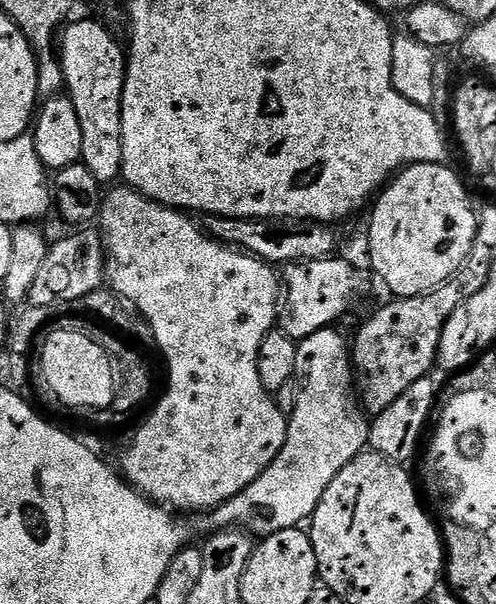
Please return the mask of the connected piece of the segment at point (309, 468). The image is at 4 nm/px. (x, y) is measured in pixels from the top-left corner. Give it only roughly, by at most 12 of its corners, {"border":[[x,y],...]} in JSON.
{"border":[[298,341],[279,456],[212,511],[264,536],[312,519],[369,446],[351,346]]}

